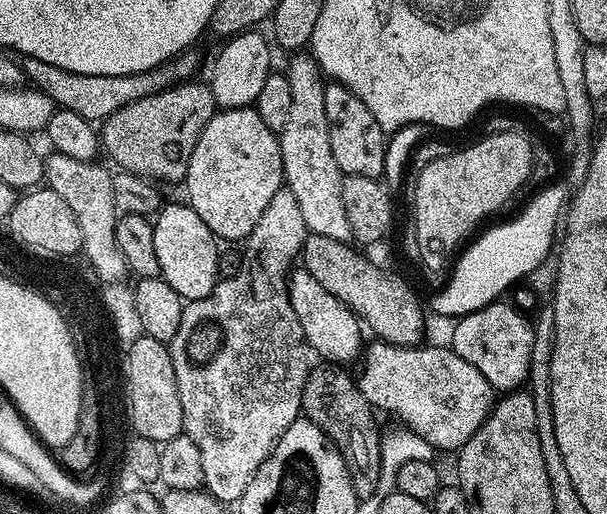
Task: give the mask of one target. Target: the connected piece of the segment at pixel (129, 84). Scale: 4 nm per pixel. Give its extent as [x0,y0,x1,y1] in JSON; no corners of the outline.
[21,53,198,121]

